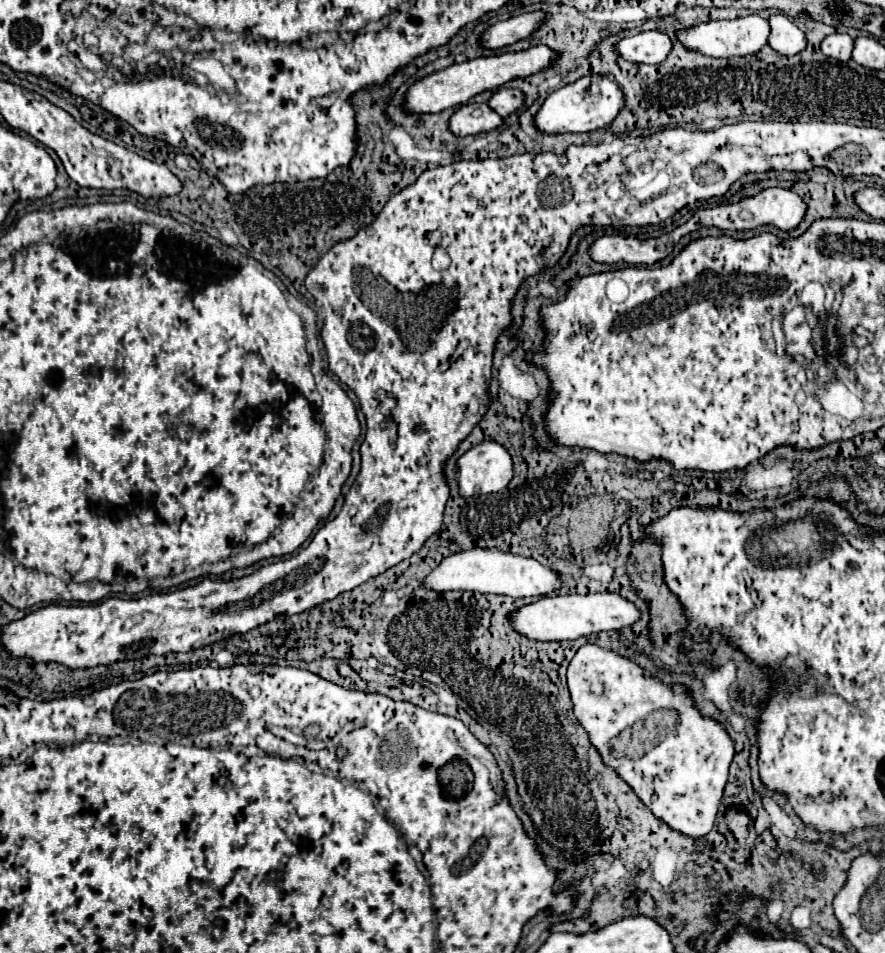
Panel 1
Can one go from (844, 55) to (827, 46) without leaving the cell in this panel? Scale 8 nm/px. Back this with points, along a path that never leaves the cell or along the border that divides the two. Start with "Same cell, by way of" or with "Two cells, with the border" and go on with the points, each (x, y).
Same cell, by way of (846, 49)

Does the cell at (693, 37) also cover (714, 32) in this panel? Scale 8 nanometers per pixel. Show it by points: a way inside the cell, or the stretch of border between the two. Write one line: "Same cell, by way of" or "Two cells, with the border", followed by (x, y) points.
Same cell, by way of (703, 37)

